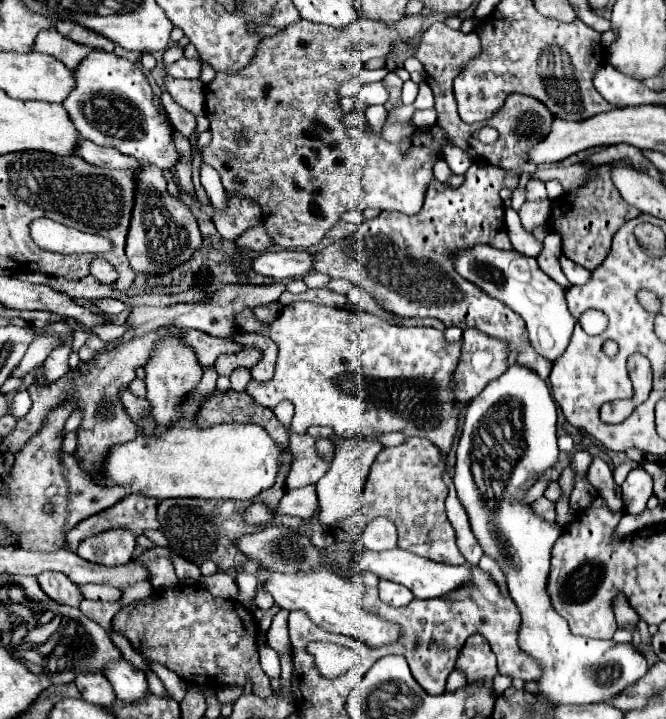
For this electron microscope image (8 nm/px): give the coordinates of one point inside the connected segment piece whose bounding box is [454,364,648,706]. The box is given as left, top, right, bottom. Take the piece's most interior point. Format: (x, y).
(508, 439)

